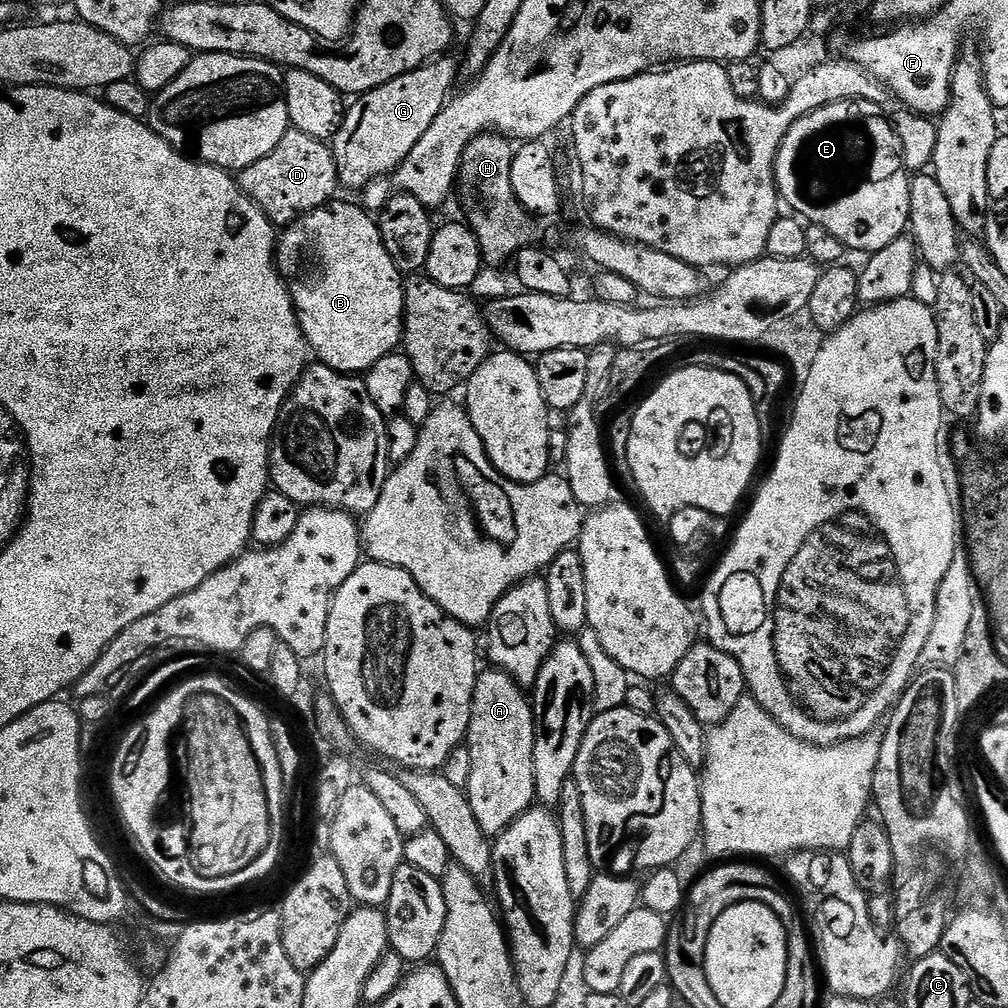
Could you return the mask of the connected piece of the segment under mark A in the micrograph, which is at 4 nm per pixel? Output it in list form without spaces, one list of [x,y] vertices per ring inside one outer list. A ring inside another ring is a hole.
[[[489,667],[489,672],[481,671],[476,678],[476,689],[472,695],[472,713],[468,723],[466,747],[470,750],[470,782],[466,789],[470,810],[478,818],[478,826],[490,838],[505,832],[512,823],[537,803],[534,786],[534,738],[536,737],[536,719],[525,689],[516,683],[516,679],[499,668]]]

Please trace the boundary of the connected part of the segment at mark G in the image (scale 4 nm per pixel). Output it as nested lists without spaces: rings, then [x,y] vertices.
[[[445,54],[402,74],[374,90],[357,95],[347,105],[344,121],[330,141],[334,162],[338,166],[338,178],[346,189],[362,190],[370,182],[395,173],[396,169],[418,146],[418,138],[430,130],[430,122],[438,118],[453,95],[458,64]]]

